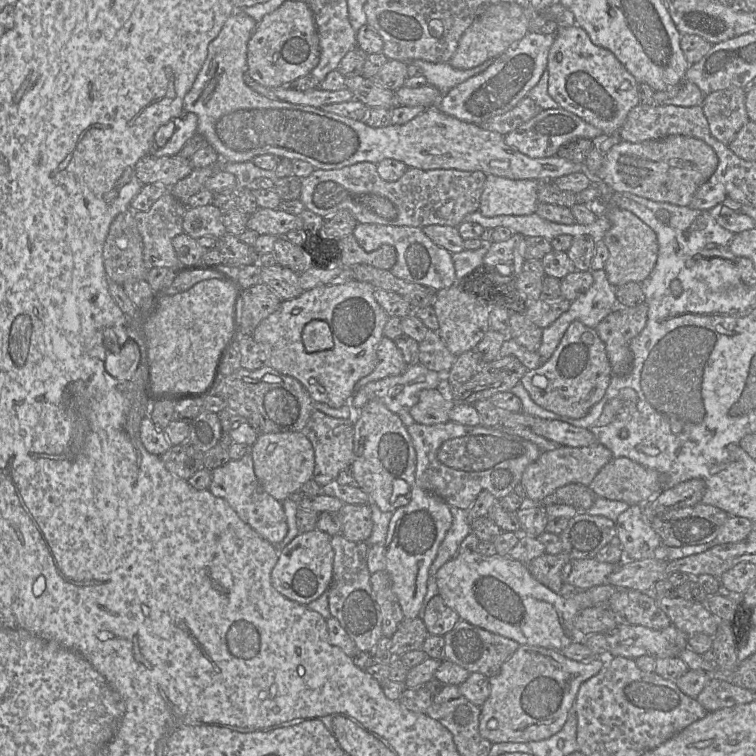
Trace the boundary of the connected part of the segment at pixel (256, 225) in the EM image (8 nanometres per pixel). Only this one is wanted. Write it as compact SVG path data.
M258 208L250 215L246 226L259 235L273 235L277 238L285 236L292 230L304 229L304 223L299 215L292 215L279 208Z

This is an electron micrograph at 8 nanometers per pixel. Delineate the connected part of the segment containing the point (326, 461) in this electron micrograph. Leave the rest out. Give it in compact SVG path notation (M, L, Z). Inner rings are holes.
M314 410L301 432L309 439L313 446L315 467L312 479L320 486L336 480L344 469L352 468L354 460L354 418L353 420L334 418Z

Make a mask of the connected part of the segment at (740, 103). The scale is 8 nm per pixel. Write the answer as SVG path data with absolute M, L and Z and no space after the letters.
M730 87L705 95L701 107L708 121L711 135L729 145L739 130L750 121L746 110L746 88Z

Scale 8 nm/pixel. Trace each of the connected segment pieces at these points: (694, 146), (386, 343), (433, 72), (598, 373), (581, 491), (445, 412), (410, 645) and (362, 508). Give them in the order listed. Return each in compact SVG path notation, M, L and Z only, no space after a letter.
M671 135L661 139L647 140L640 143L630 143L621 140L618 144L614 145L607 153L604 153L603 164L601 169L598 171L598 175L595 175L591 172L590 174L601 179L604 183L609 185L616 193L631 193L655 202L666 202L678 206L688 206L698 188L712 176L712 174L717 169L717 166L718 156L716 152L710 145L705 143L703 140L682 135Z
M383 337L378 349L378 364L372 373L359 380L355 386L355 392L366 384L384 379L390 376L402 374L408 367L403 353L396 343L387 337Z
M413 59L409 64L413 64L420 68L421 74L427 80L427 84L436 87L441 94L444 95L456 85L484 71L493 60L494 59L489 59L470 69L456 69L448 62L432 63L420 59Z
M574 321L552 356L538 368L528 370L520 383L537 405L558 415L579 419L602 399L611 378L606 348L596 330Z
M572 483L556 489L552 494L539 501L523 501L522 508L526 506L546 508L550 505L563 504L574 507L578 513L584 513L594 504L596 498L588 486Z
M427 389L421 391L419 394L419 400L416 405L414 405L409 413L413 417L416 423L424 425L435 425L442 424L450 421L449 413L455 406L455 403L444 389Z
M403 619L390 639L391 651L400 657L407 652L419 650L429 635L423 619Z
M344 504L338 512L341 533L353 542L366 542L373 529L372 512L369 504Z

